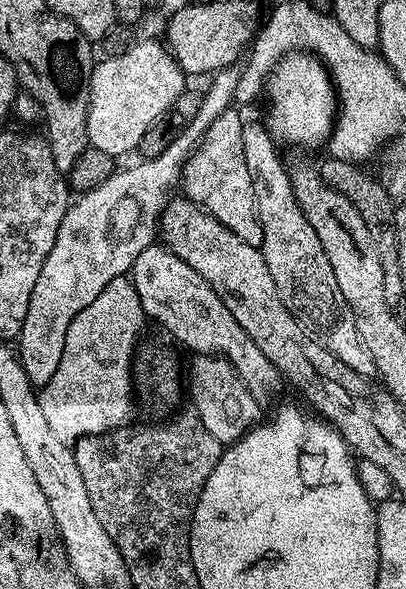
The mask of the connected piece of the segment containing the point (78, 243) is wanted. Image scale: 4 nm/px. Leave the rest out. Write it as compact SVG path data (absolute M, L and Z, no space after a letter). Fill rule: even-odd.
M239 68L221 69L209 80L212 82L208 90L203 90L198 115L184 126L166 151L141 160L141 165L121 168L112 173L106 183L94 187L94 191L79 194L69 204L66 215L62 215L62 227L58 227L58 239L54 239L54 247L50 247L42 271L38 271L38 283L34 283L34 291L30 291L30 307L26 307L26 319L18 338L19 361L34 386L48 385L54 371L58 371L72 320L102 295L106 283L125 276L146 247L157 244L160 217L173 200L175 193L172 192L175 189L177 192L181 184L184 164L210 123L214 123L222 111L233 108L239 78Z

